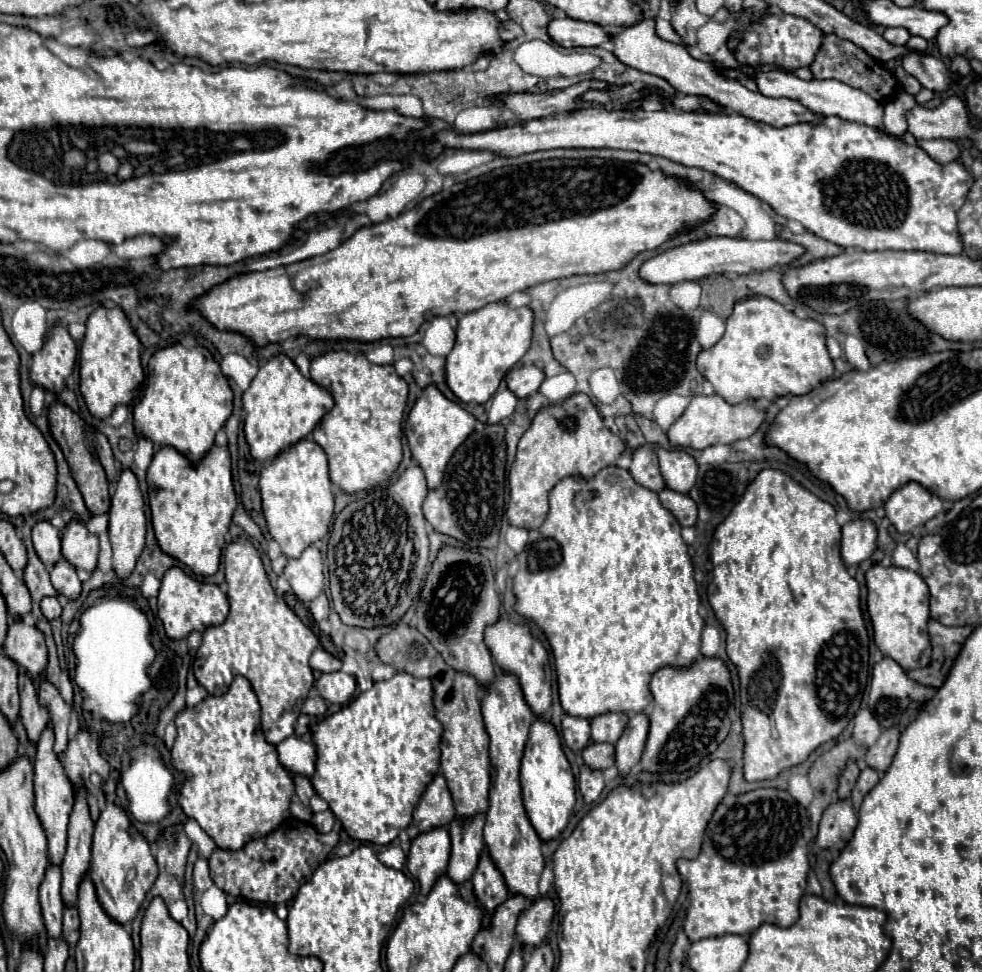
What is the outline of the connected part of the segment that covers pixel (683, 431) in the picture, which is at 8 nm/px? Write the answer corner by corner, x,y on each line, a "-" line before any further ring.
696,395
690,399
686,411
682,413
682,417
678,421
674,421
674,425
668,429
668,439
670,445
676,449
706,449
710,445
732,445
738,439
748,439
752,433
756,433
756,429
762,425
764,421
764,411
754,407
754,401
744,401
738,405
730,405
726,403
722,397
712,395
712,397
704,397
704,395

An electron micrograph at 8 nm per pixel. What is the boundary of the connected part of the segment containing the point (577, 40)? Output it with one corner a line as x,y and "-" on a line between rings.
562,17
552,19
548,25
548,35
562,47
598,47
610,41
610,33
602,25

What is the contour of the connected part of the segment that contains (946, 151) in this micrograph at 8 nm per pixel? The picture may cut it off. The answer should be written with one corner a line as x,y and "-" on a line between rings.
918,139
918,147
924,149
930,157
934,157
934,161
938,163
950,163
960,157
960,149
956,141
950,139
930,139
930,141

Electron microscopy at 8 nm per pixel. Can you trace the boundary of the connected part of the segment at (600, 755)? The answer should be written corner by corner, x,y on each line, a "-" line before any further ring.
590,743
582,751
582,761
590,769
604,771
614,765
614,745
610,743

